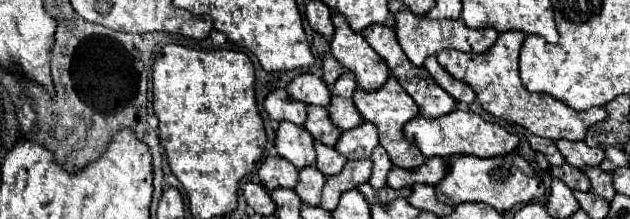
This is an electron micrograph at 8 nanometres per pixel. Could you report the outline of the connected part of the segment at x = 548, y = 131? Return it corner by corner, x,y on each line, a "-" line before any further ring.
506,31
498,35
498,41
484,55
470,55
464,51
446,49
438,53
436,59
452,77
472,85
482,109
488,111
490,115
506,121
514,121
544,139
582,141
590,125
604,121
608,117
606,111
574,111
572,107
564,105
562,101
556,101
550,95
544,95
548,99
543,99
541,94
528,93
520,81
520,71
518,71
518,55
524,37
526,35
522,35
520,31

